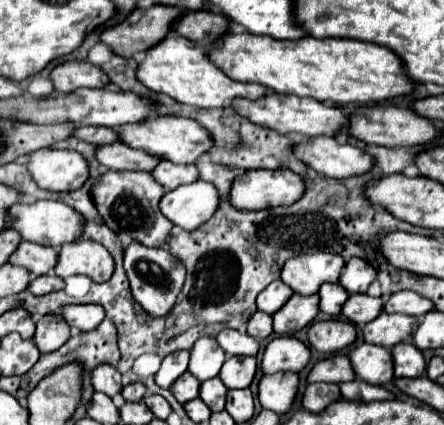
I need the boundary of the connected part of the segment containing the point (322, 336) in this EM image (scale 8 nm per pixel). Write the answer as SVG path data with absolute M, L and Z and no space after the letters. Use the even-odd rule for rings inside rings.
M344 320L314 322L308 330L308 340L322 354L336 354L356 340L356 328Z

